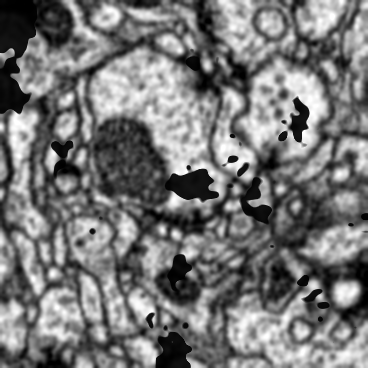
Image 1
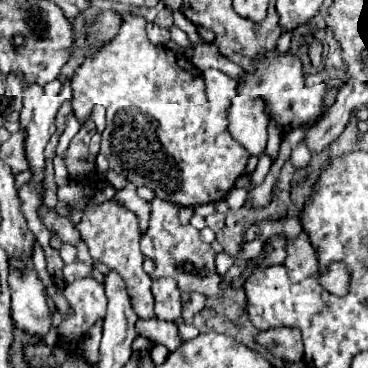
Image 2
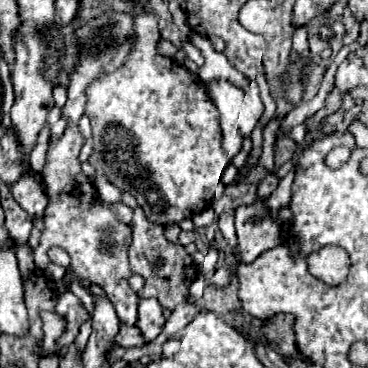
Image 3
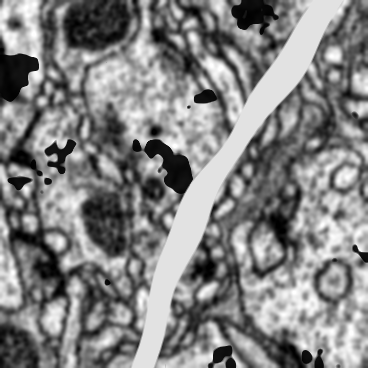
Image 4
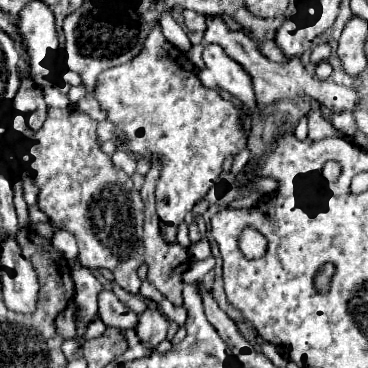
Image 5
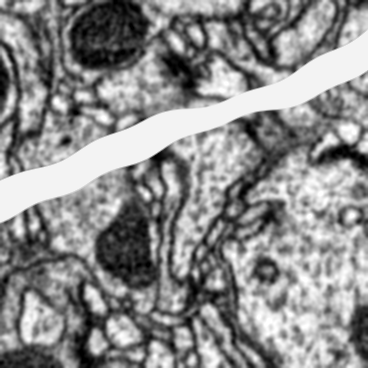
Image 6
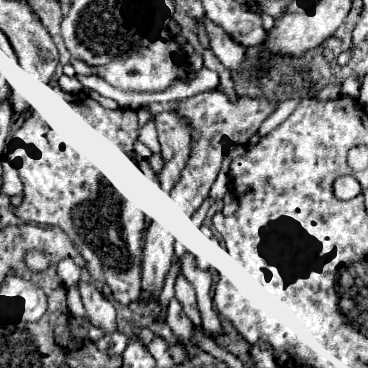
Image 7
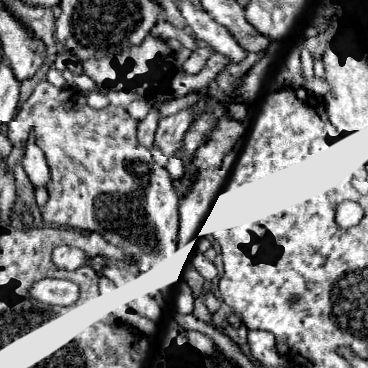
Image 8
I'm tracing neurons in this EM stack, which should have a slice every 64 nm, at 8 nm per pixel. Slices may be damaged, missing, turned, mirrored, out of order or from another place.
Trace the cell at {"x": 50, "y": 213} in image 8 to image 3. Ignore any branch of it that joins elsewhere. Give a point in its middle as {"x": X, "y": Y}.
{"x": 77, "y": 219}

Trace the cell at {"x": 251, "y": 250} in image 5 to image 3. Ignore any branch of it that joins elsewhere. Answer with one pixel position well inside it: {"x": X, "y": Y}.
{"x": 252, "y": 239}

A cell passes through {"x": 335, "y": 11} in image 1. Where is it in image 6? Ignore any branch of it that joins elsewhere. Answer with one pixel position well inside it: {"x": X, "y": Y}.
{"x": 295, "y": 44}

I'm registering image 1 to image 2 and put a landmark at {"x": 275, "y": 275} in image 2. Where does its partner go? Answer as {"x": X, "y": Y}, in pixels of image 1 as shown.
{"x": 253, "y": 296}

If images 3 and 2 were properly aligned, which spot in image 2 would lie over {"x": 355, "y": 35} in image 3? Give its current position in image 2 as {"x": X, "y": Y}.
{"x": 340, "y": 49}

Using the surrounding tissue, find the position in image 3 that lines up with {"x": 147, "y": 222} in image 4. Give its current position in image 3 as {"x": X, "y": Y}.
{"x": 152, "y": 239}

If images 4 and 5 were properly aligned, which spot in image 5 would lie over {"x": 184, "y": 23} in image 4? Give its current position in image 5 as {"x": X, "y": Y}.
{"x": 198, "y": 30}

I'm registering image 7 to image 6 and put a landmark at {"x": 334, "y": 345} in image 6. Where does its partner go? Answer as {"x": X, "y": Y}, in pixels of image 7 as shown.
{"x": 321, "y": 307}

